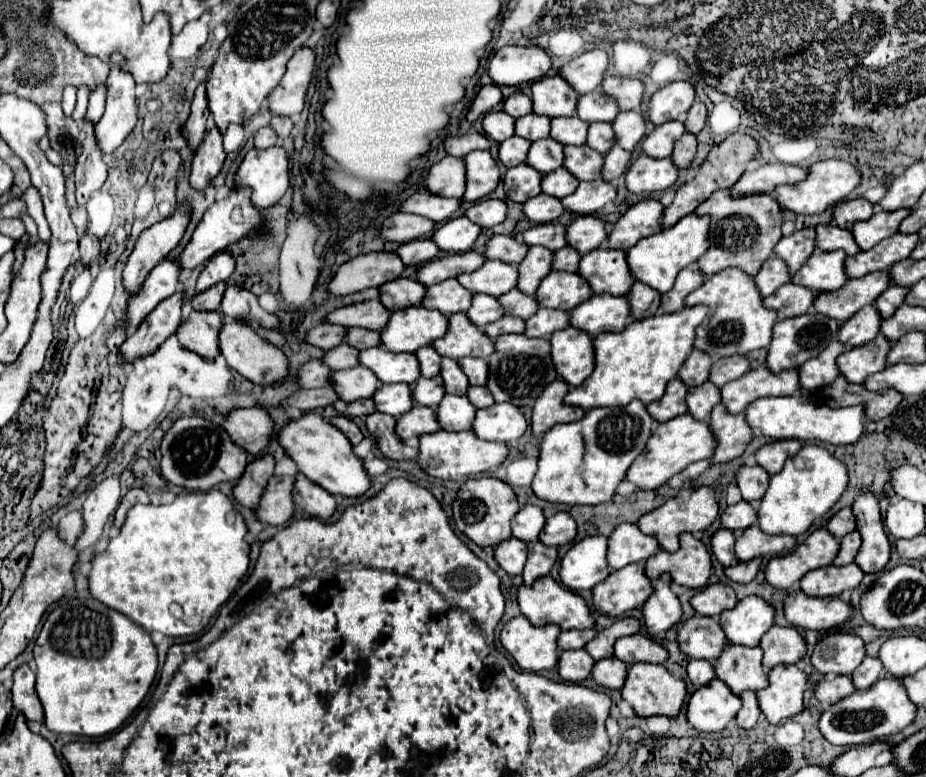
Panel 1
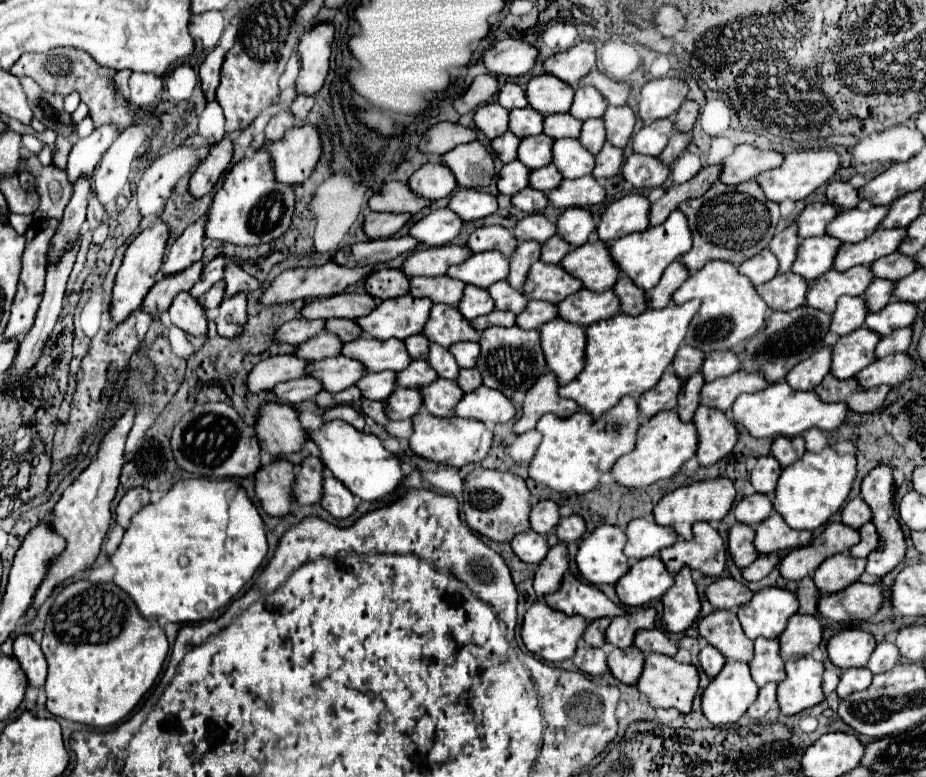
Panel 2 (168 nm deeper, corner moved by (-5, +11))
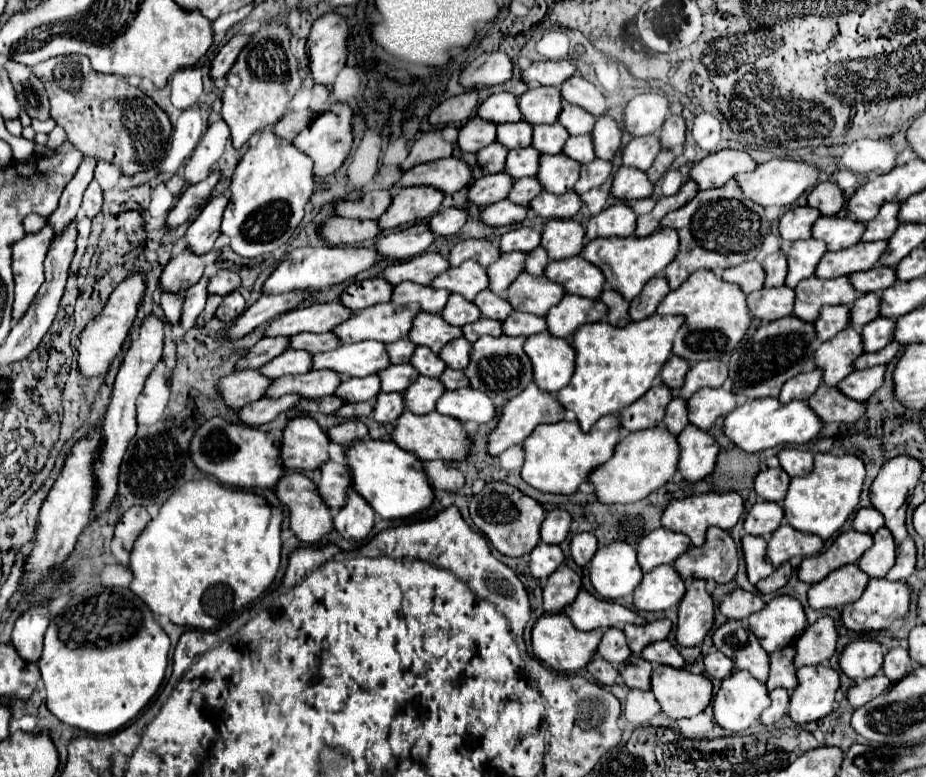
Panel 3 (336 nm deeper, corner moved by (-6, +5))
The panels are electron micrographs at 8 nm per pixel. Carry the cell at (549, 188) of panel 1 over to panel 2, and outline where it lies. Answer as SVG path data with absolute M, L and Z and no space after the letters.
M547 164L543 168L537 168L531 172L529 176L529 186L541 192L551 192L553 188L557 188L557 184L561 184L561 174L557 172L557 168L553 168L553 164Z

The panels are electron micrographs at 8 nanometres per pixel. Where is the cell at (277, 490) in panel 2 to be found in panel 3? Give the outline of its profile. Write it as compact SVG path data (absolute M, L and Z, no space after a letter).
M300 472L286 474L276 486L276 494L290 510L290 528L302 542L316 544L334 530L330 508L308 476Z

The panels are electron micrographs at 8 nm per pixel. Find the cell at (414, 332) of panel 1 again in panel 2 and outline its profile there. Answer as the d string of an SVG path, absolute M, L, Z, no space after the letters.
M407 294L381 302L369 316L359 318L357 324L363 328L365 334L377 340L405 340L413 334L423 332L431 308L433 302L429 298L413 298Z

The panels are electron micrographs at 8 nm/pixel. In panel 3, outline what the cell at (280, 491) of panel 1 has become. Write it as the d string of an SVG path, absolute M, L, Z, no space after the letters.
M330 460L322 466L318 492L334 512L346 504L350 488L352 488L352 474L346 464L336 464Z

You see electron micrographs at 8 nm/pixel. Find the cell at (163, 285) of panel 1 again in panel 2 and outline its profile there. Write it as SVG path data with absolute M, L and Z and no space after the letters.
M205 218L191 224L167 250L167 262L163 264L163 276L173 276L183 272L191 264L201 260L203 254L203 232L205 232Z

